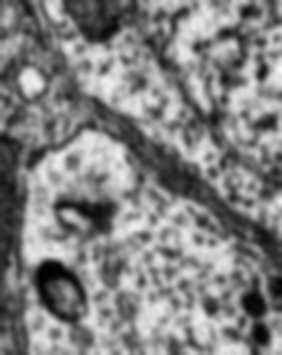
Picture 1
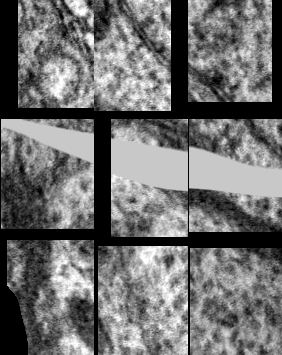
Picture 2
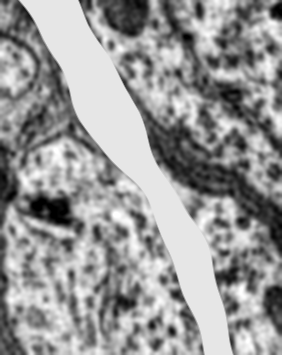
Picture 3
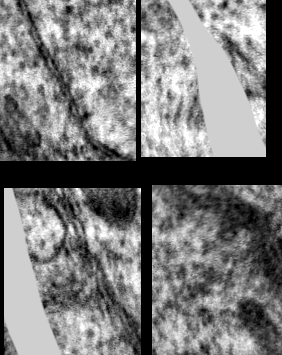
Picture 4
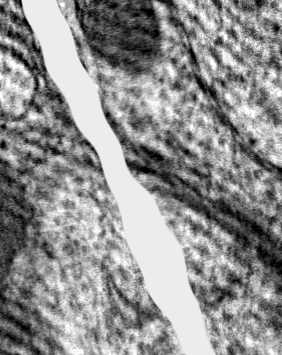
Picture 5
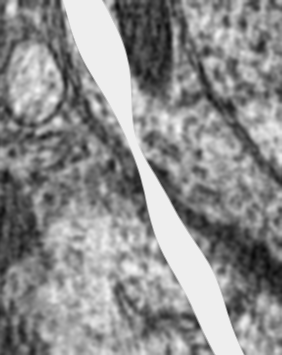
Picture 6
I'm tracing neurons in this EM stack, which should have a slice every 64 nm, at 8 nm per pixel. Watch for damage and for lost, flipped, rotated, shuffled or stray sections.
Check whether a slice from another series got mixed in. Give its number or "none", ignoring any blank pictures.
none

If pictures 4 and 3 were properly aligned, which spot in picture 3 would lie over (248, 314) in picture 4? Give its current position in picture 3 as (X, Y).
(272, 301)

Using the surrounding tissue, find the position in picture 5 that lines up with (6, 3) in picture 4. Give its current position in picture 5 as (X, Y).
(169, 36)

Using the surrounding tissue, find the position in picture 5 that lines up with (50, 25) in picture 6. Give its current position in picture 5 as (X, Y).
(10, 26)

